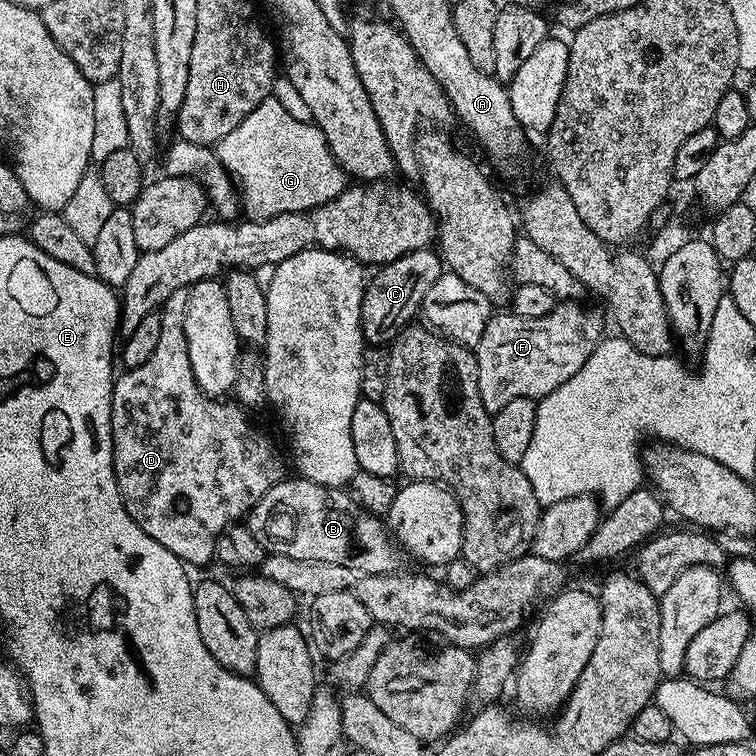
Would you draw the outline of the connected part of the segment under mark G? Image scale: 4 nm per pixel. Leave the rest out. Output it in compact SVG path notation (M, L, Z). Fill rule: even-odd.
M275 98L264 100L251 110L234 130L215 145L214 151L228 175L238 185L243 211L248 212L247 215L253 220L267 220L270 216L287 212L309 212L311 208L338 198L346 187L346 173L334 158L322 130L315 123L294 118L294 114L290 114L290 110L286 110L286 106Z

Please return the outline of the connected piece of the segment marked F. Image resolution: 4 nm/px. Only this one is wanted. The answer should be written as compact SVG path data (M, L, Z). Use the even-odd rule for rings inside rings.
M560 302L550 314L546 314L542 318L522 318L508 310L497 311L489 318L486 322L486 330L482 330L482 338L474 345L476 361L478 362L478 390L482 394L482 402L489 414L495 414L498 410L502 410L502 406L506 406L506 402L511 402L513 398L530 398L539 401L541 398L549 396L554 390L558 390L558 386L562 386L570 378L574 378L574 374L578 374L578 370L582 370L586 358L590 358L590 354L600 345L600 341L605 335L603 318L594 309L583 308L584 306L580 302Z

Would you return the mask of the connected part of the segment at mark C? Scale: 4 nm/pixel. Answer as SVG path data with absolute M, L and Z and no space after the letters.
M431 247L414 250L394 262L383 265L376 277L367 281L362 300L360 325L365 341L372 346L388 346L399 332L417 319L426 290L442 275L442 257Z

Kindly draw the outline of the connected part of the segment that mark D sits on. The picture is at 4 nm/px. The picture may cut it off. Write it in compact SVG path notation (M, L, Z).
M187 291L175 292L170 294L170 298L166 298L164 307L159 309L162 318L162 331L158 334L158 343L154 346L154 354L150 354L150 358L146 358L146 362L142 362L142 366L121 371L121 376L119 373L115 377L112 386L112 457L114 458L114 474L118 482L118 490L122 494L122 502L126 506L126 514L130 514L130 518L134 518L134 522L138 522L138 526L142 526L142 530L146 530L146 534L150 534L150 538L154 538L154 542L166 546L166 550L170 550L170 554L183 560L185 565L193 566L192 564L204 564L208 559L211 561L215 557L216 543L224 529L233 522L243 521L251 512L252 507L276 484L285 479L286 472L284 472L283 458L276 456L275 446L248 421L249 413L245 409L227 399L207 396L198 386L198 382L194 378L194 370L190 370L190 358L186 350L184 323L186 322L187 301Z

